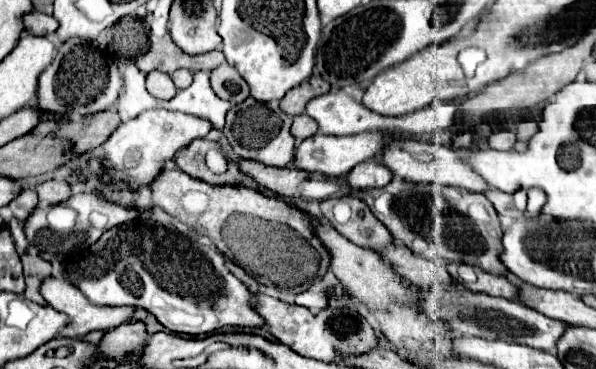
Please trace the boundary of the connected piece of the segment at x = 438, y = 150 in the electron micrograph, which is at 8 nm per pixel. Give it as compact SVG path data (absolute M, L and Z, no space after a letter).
M394 140L388 144L384 150L382 164L390 166L394 174L398 174L404 180L416 180L416 182L438 182L444 186L460 186L470 192L486 192L488 184L480 180L480 174L476 174L460 156L456 150L438 146L438 144L428 144L428 142L416 142L416 140Z

